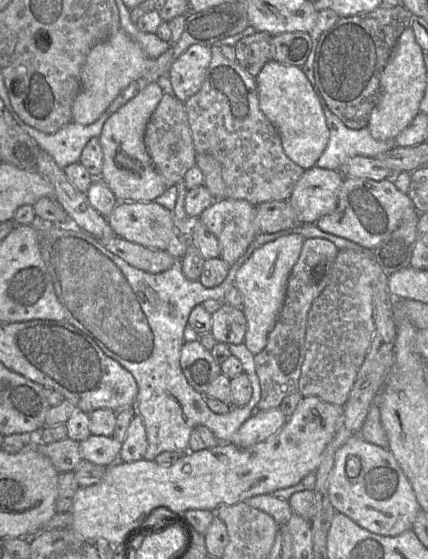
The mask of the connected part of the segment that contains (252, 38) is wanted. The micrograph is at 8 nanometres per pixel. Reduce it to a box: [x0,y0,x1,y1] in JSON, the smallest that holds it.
[234,32,273,78]

